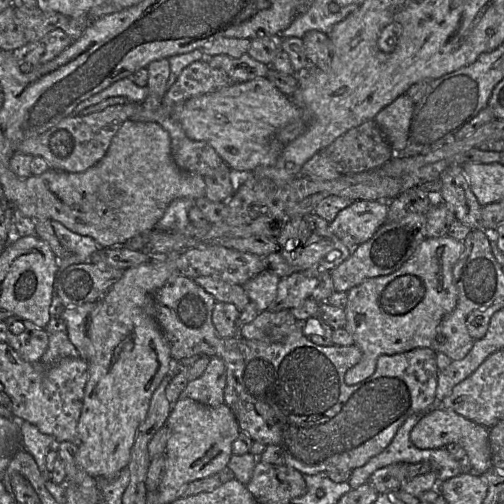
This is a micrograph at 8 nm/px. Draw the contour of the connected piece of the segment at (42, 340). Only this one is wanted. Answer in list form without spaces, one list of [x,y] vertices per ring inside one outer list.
[[[11,316],[4,320],[7,341],[19,356],[28,363],[39,363],[47,350],[48,333],[34,323]]]

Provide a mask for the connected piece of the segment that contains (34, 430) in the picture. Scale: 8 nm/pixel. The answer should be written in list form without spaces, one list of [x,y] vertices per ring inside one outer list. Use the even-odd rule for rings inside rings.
[[[27,421],[21,423],[21,439],[23,448],[33,456],[41,473],[44,474],[44,479],[49,478],[46,456],[51,449],[55,449],[55,439],[41,433],[36,426]]]

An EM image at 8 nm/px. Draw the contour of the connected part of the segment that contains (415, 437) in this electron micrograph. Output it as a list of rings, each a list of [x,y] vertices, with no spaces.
[[[432,407],[412,428],[410,440],[420,449],[445,448],[446,445],[451,443],[460,445],[466,451],[466,457],[472,472],[477,474],[483,474],[492,466],[489,428],[459,415],[452,409]]]

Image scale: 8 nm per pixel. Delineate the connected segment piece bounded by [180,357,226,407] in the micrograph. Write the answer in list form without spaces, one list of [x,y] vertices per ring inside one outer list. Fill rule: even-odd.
[[[211,357],[204,373],[199,378],[188,382],[180,398],[189,398],[215,407],[224,403],[225,387],[225,363],[219,357]]]

